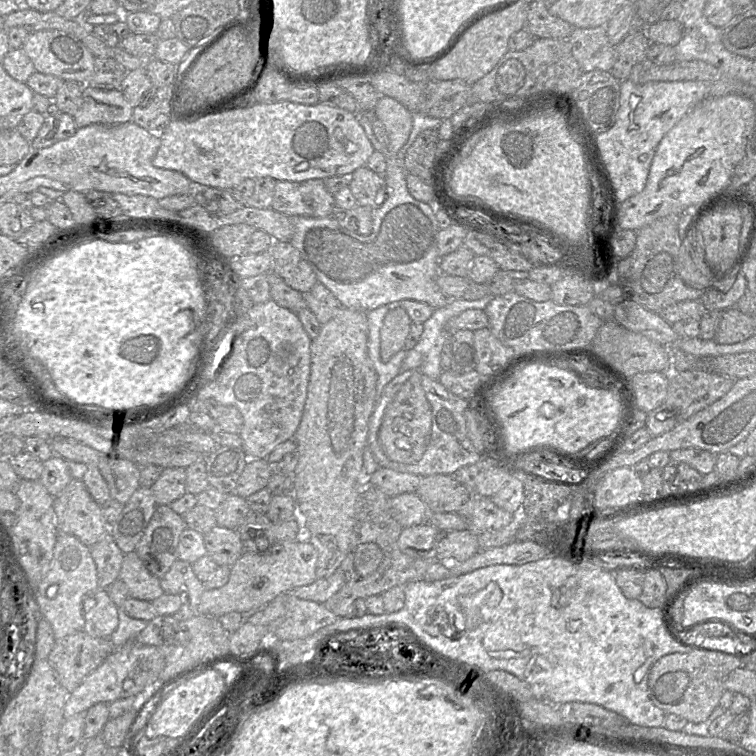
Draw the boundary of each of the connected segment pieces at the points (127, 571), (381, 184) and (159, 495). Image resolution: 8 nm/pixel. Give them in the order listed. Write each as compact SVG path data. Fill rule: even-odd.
M135 551L124 554L119 579L127 585L129 597L152 602L164 594L160 579L156 578L148 571Z
M366 166L356 169L351 174L349 187L358 205L371 207L372 209L380 207L387 197L384 177Z
M182 467L163 468L151 490L157 505L170 505L187 492L186 469Z

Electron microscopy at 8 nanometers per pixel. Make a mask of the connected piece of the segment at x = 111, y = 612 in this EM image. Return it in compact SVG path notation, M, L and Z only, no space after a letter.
M105 588L93 594L96 606L84 613L84 631L92 637L109 638L118 626L118 607L111 600Z

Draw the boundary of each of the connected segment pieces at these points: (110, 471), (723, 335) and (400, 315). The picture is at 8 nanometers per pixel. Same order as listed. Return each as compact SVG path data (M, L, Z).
M101 454L97 467L109 486L111 497L122 504L140 487L141 467L132 460Z
M737 307L722 312L714 340L719 344L735 344L754 335L753 317L744 314Z
M391 306L380 331L380 357L383 362L388 362L404 349L411 325L412 320L404 308Z

